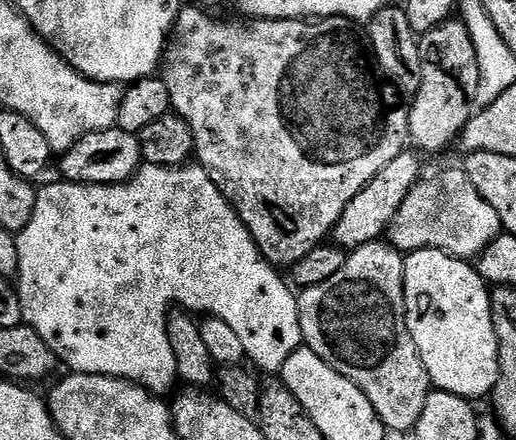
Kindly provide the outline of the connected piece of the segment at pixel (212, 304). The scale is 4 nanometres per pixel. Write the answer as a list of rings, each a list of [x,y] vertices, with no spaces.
[[[152,163],[140,166],[135,176],[126,183],[68,183],[58,181],[48,187],[40,186],[35,196],[33,217],[29,217],[29,225],[17,232],[17,261],[19,273],[17,276],[17,294],[23,323],[41,333],[41,341],[53,349],[56,360],[60,364],[68,363],[72,372],[80,375],[108,375],[114,379],[128,379],[131,383],[138,383],[140,387],[151,392],[152,395],[166,396],[166,391],[177,383],[177,361],[173,357],[173,345],[169,345],[167,336],[167,317],[173,305],[188,313],[207,311],[210,318],[226,321],[241,337],[245,344],[245,353],[250,362],[255,362],[263,373],[282,372],[285,361],[289,361],[289,353],[304,346],[299,320],[299,300],[296,292],[289,286],[288,280],[283,279],[278,270],[264,259],[257,249],[253,237],[245,229],[245,225],[237,217],[237,213],[223,196],[223,191],[213,185],[209,173],[198,165],[184,165],[181,167],[162,167]]]

